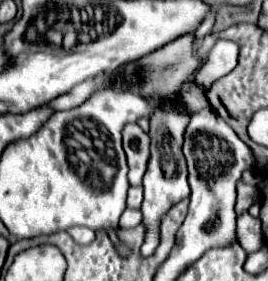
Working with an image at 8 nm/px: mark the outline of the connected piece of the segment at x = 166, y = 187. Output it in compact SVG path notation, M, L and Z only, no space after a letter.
M193 32L183 34L175 40L171 40L169 44L161 46L159 50L143 56L137 62L119 66L115 72L111 74L99 74L87 82L83 82L81 86L75 86L75 90L71 90L71 94L63 94L63 98L55 98L55 102L51 102L53 110L71 110L81 106L83 102L87 102L95 92L99 90L107 90L115 84L117 78L123 78L127 74L137 74L139 82L137 86L129 86L129 90L137 90L143 98L153 98L157 100L157 108L155 114L149 120L149 138L151 138L151 158L147 164L147 172L143 176L143 188L145 188L145 198L143 198L143 224L147 228L145 234L145 244L141 246L141 254L143 256L151 256L155 252L155 246L159 244L159 218L177 202L181 202L183 198L189 196L189 184L187 184L187 166L185 166L185 156L181 152L181 144L183 144L183 132L191 120L191 114L179 106L179 94L183 84L195 82L195 74L199 72L201 64L199 58L195 56L197 52L197 42Z

